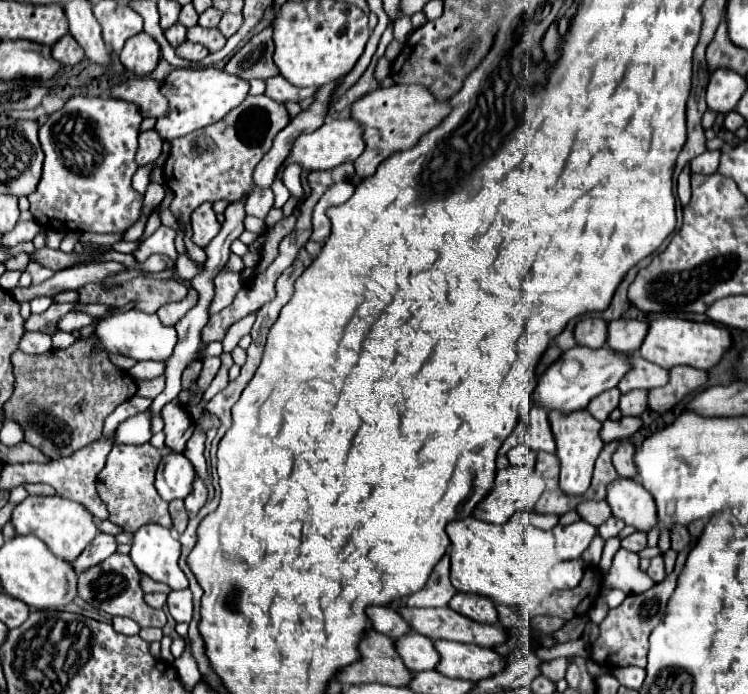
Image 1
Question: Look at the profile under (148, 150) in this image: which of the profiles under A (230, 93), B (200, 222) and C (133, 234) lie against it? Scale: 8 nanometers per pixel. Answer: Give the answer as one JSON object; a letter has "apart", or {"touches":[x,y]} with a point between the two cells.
{"A":{"touches":[158,133]},"B":"apart","C":"apart"}

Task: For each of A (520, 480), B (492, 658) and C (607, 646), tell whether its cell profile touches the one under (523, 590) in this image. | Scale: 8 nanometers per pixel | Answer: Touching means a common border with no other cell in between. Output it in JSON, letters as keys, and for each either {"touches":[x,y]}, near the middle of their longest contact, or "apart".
{"A":{"touches":[503,522]},"B":"apart","C":"apart"}

